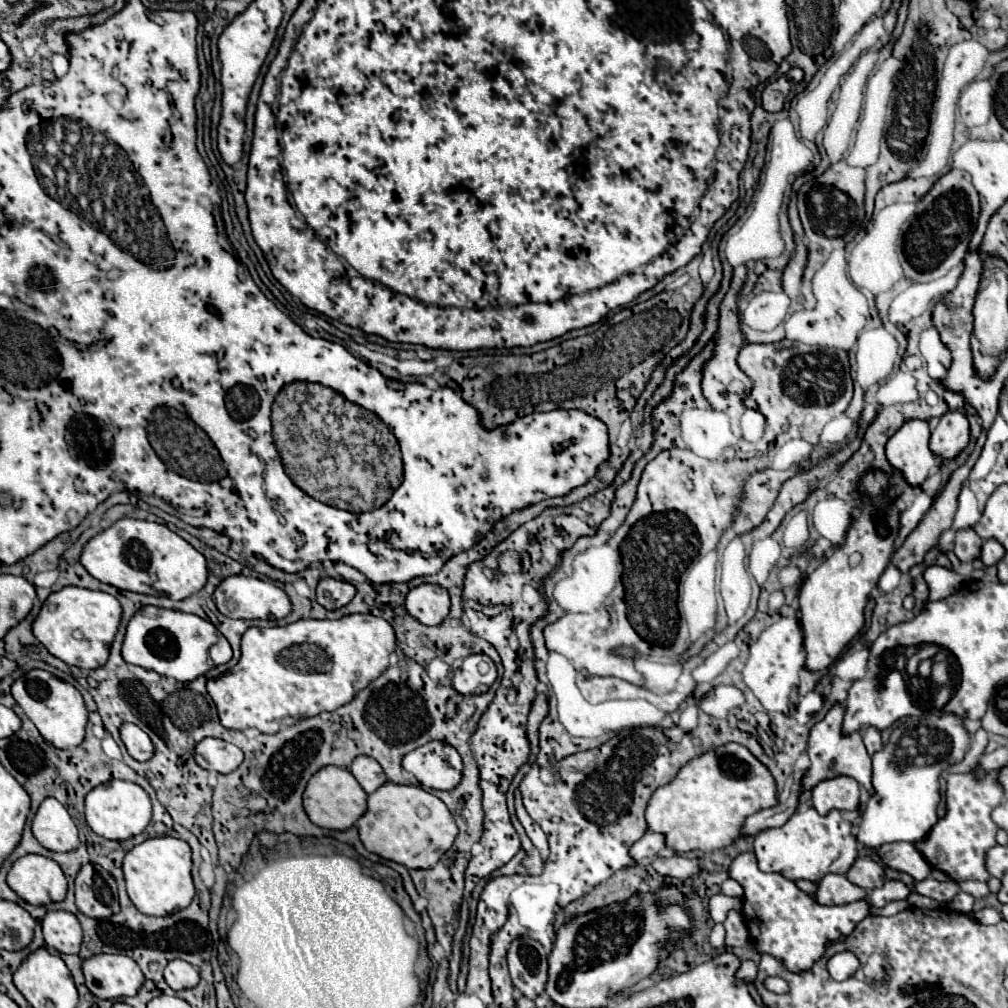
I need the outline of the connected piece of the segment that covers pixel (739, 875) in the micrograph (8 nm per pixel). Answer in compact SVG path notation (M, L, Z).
M740 853L732 865L728 875L738 881L744 889L742 897L742 915L746 927L752 937L754 931L754 947L760 955L772 955L782 961L784 969L792 973L808 971L826 951L826 943L836 941L838 935L848 937L854 927L868 915L868 899L854 901L846 905L820 905L810 893L804 893L796 887L794 881L778 875L778 873L762 873L756 867L754 853Z

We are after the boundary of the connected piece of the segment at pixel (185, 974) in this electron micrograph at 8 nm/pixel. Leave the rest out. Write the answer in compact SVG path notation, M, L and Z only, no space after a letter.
M174 959L168 963L168 967L164 971L164 979L174 991L182 991L182 989L196 987L200 981L200 975L190 963L186 963L182 959Z

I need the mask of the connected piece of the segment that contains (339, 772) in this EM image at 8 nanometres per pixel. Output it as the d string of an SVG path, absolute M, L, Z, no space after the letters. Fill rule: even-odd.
M324 767L320 769L306 785L304 791L304 809L310 817L310 821L322 829L332 829L332 831L346 831L350 829L362 813L366 813L366 793L354 779L354 775L348 769L340 767Z

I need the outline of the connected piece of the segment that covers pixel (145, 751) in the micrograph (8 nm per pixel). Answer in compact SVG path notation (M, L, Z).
M124 723L120 727L120 737L122 737L130 757L134 757L136 761L148 761L154 755L154 745L152 745L150 737L134 723Z

